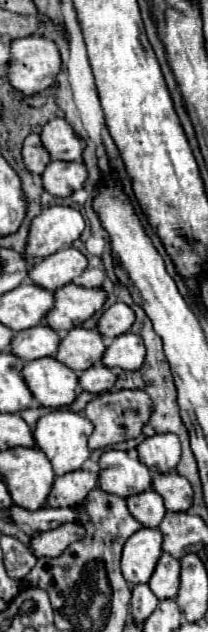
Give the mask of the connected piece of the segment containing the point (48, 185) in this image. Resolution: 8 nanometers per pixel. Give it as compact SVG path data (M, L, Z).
M51 161L41 175L43 187L53 197L69 197L81 189L87 179L87 169L81 161Z

